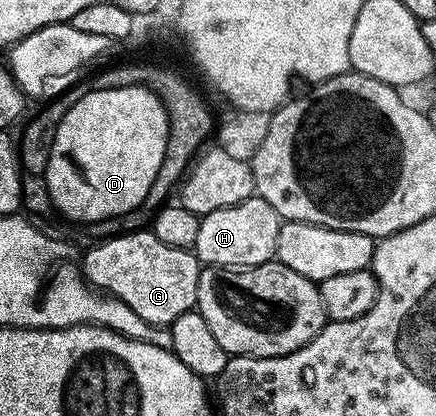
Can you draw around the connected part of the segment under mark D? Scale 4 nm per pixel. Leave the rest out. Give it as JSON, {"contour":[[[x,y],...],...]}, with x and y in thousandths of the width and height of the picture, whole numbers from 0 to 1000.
{"contour":[[[296,204],[294,209],[257,209],[255,214],[232,214],[209,224],[186,226],[181,245],[167,250],[142,286],[124,300],[124,332],[115,370],[106,385],[106,464],[115,471],[115,483],[154,522],[161,531],[218,531],[232,536],[248,531],[257,522],[282,522],[305,502],[319,500],[326,483],[339,469],[339,457],[349,452],[349,440],[358,440],[358,411],[367,411],[367,392],[376,392],[376,363],[390,341],[390,272],[381,264],[378,240],[362,231],[335,204]]]}

